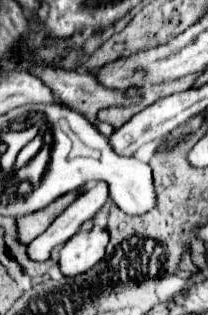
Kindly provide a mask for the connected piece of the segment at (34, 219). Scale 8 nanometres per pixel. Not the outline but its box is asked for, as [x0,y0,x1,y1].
[17,188,83,244]

